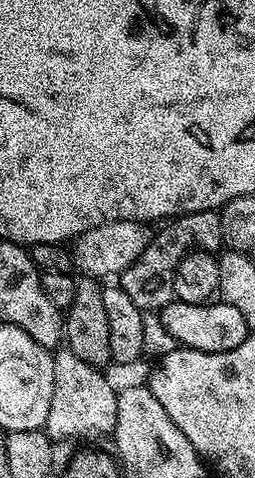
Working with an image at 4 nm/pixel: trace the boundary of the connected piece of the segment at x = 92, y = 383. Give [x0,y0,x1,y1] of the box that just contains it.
[43,348,118,441]

